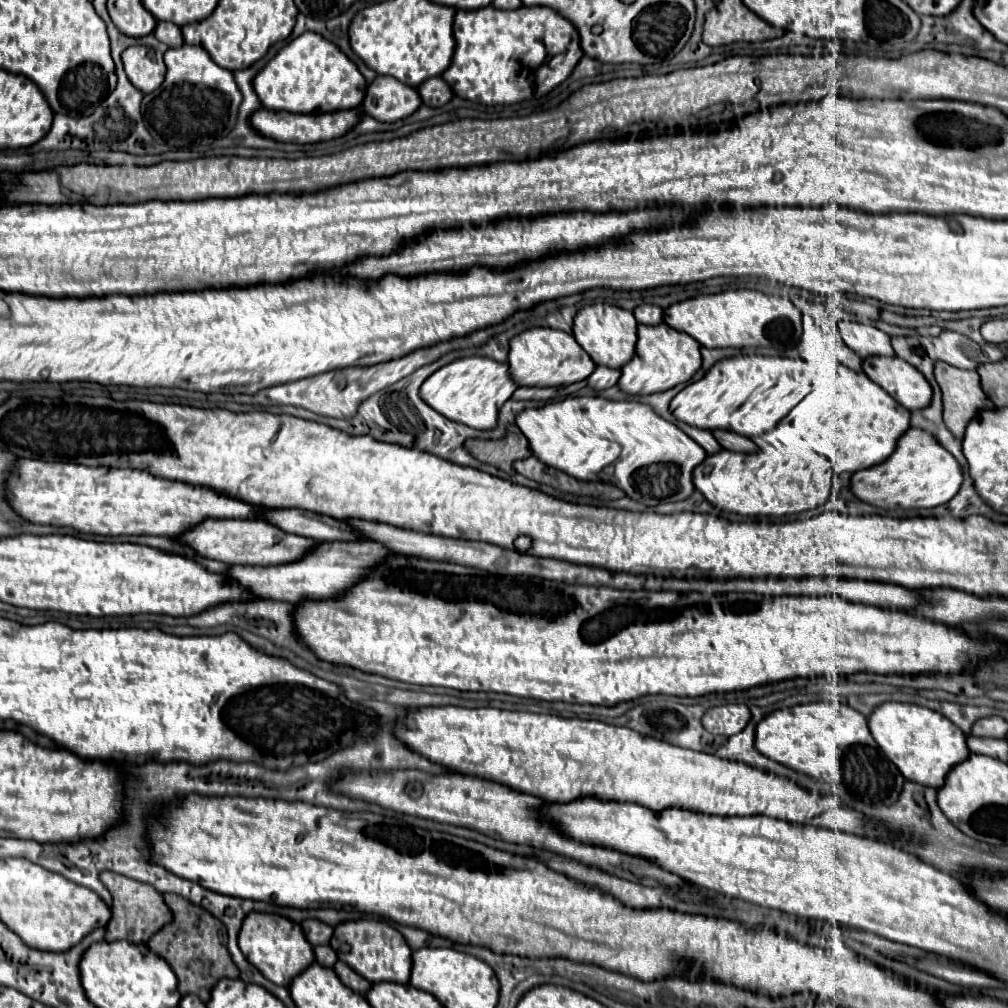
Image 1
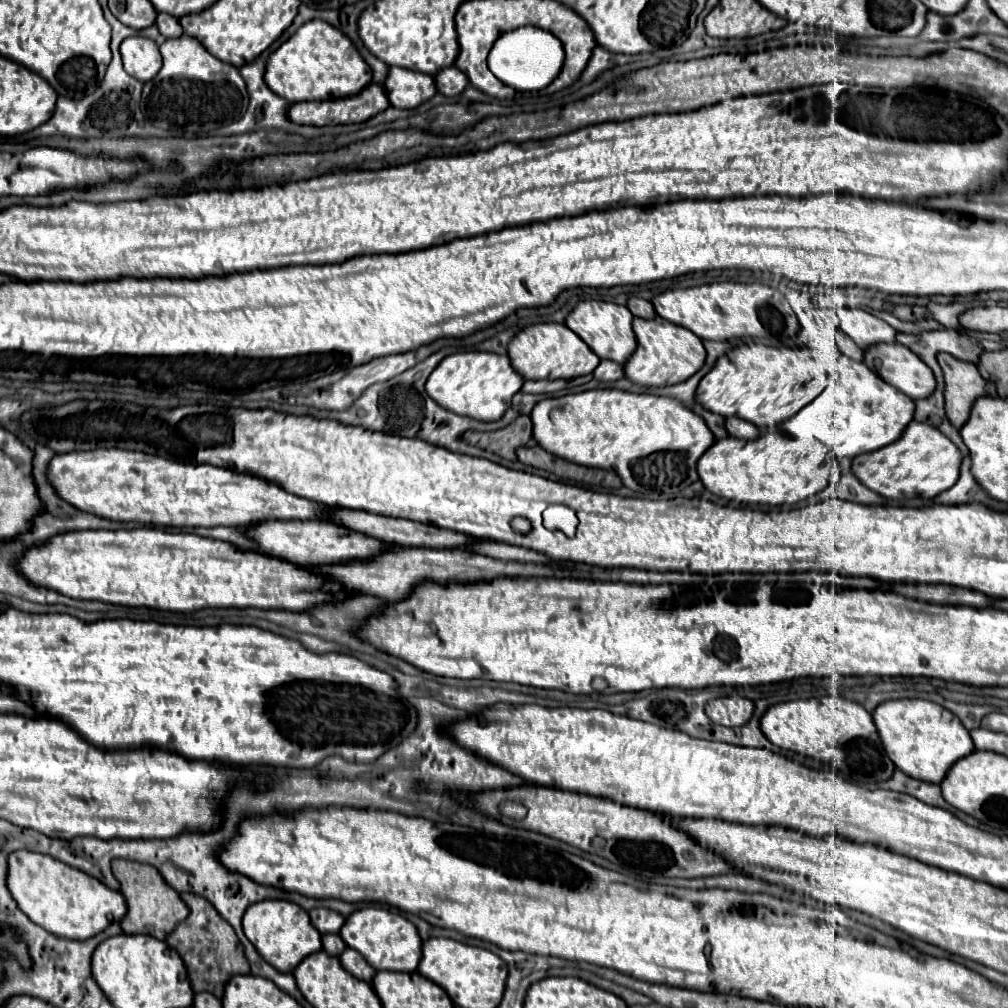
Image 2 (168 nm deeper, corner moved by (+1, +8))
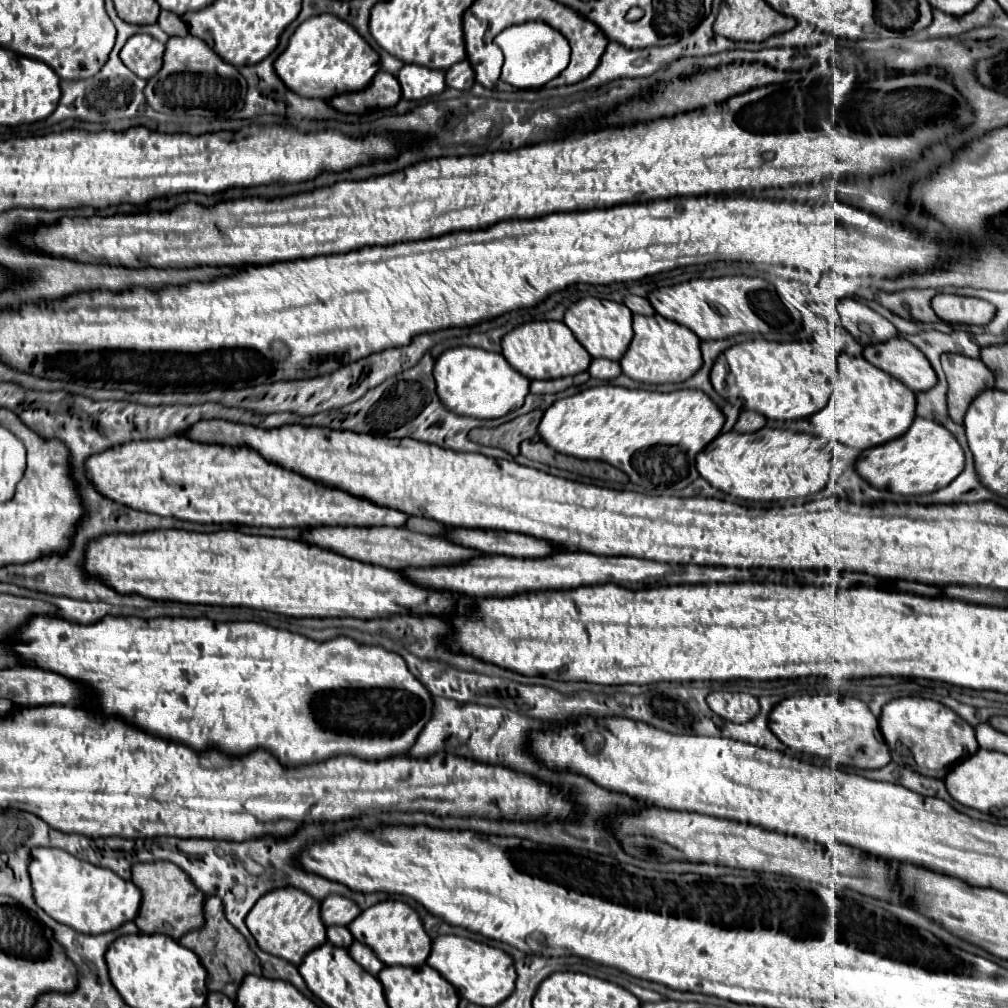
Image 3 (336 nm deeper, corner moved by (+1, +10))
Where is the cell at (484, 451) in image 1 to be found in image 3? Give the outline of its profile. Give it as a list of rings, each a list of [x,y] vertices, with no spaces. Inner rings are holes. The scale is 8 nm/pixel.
[[[533,410],[497,428],[475,428],[469,432],[469,438],[477,444],[495,446],[509,452],[511,456],[517,456],[519,444],[523,440],[541,440],[537,432],[541,418],[543,418],[543,410]]]

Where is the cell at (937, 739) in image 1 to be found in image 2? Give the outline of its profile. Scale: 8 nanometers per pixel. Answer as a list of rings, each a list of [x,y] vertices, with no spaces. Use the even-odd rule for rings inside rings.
[[[887,700],[875,708],[873,722],[879,730],[887,756],[901,772],[919,780],[939,784],[945,778],[945,772],[959,758],[975,750],[973,740],[959,718],[929,700]]]

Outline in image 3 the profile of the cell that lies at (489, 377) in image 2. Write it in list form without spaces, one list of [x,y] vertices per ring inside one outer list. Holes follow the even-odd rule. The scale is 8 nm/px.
[[[455,346],[445,350],[435,360],[433,376],[437,382],[437,394],[447,410],[479,420],[501,418],[507,412],[521,408],[525,396],[529,394],[529,380],[513,370],[501,354],[471,346]]]

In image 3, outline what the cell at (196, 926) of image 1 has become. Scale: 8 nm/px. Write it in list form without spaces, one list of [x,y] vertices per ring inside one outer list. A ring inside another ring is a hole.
[[[209,896],[207,902],[205,902],[205,926],[201,930],[197,930],[197,932],[185,934],[179,942],[185,948],[193,950],[199,956],[201,964],[207,968],[207,974],[209,974],[207,976],[207,986],[209,986],[209,990],[211,992],[221,992],[221,994],[225,994],[225,996],[235,1000],[237,990],[239,990],[243,978],[247,974],[259,976],[261,974],[261,964],[259,964],[257,956],[251,952],[247,940],[239,934],[239,930],[233,924],[229,924],[229,950],[227,950],[227,936],[225,936],[225,932],[227,932],[227,918],[225,918],[223,902],[221,902],[221,898]]]

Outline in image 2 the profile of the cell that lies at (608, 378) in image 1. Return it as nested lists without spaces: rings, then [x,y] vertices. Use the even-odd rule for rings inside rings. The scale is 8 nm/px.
[[[601,360],[601,364],[593,370],[593,376],[603,382],[613,382],[623,378],[623,366],[613,360]]]

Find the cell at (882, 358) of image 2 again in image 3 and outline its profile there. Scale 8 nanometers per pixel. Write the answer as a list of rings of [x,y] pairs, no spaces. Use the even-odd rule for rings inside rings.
[[[891,338],[865,346],[863,356],[877,368],[901,380],[913,392],[929,390],[937,384],[937,374],[925,354],[905,338]]]

